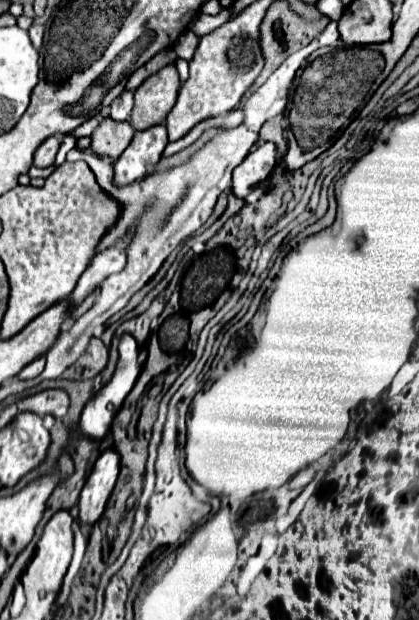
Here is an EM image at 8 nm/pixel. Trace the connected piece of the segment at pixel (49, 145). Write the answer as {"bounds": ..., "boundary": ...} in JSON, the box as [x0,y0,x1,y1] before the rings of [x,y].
{"bounds":[33,136,59,168],"boundary":[[[49,136],[37,150],[33,156],[33,166],[37,168],[47,168],[55,162],[55,154],[59,150],[59,140],[55,136]]]}

